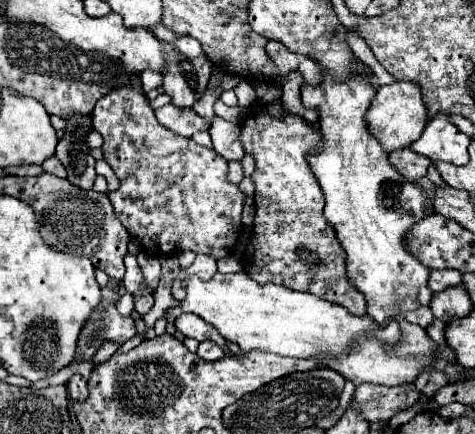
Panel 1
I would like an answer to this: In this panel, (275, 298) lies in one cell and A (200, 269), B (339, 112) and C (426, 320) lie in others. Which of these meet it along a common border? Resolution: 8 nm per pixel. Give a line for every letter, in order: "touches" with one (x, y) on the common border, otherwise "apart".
A: touches (198, 276)
B: touches (373, 320)
C: touches (413, 323)

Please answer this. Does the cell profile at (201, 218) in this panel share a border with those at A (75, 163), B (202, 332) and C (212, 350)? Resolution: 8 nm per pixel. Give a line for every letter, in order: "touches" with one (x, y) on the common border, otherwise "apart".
A: touches (91, 122)
B: apart
C: apart

